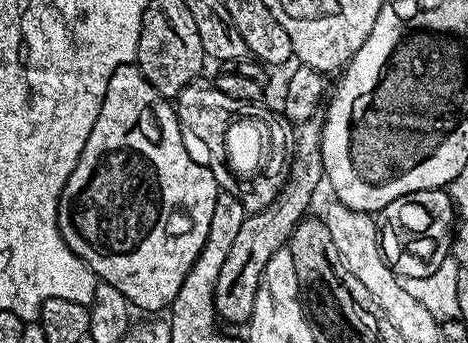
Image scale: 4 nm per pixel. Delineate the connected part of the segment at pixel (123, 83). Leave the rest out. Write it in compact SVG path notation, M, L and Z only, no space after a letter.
M137 63L125 64L112 74L108 82L108 90L104 94L104 102L100 106L100 114L96 118L96 126L92 126L92 134L88 134L88 142L84 142L84 150L80 154L80 162L76 162L76 170L68 174L58 203L58 229L64 242L72 250L72 254L80 257L93 270L95 277L101 283L111 284L116 290L120 290L120 293L135 309L143 308L146 312L154 312L150 314L158 314L161 313L158 312L161 308L162 311L169 309L180 286L184 286L184 278L188 278L188 270L192 270L192 262L196 262L200 250L204 250L204 242L208 238L208 226L212 226L212 210L216 210L216 198L219 191L212 168L192 162L188 156L182 137L182 125L178 122L175 105L167 97L161 96L152 86L152 82L148 82L148 78L144 78Z

